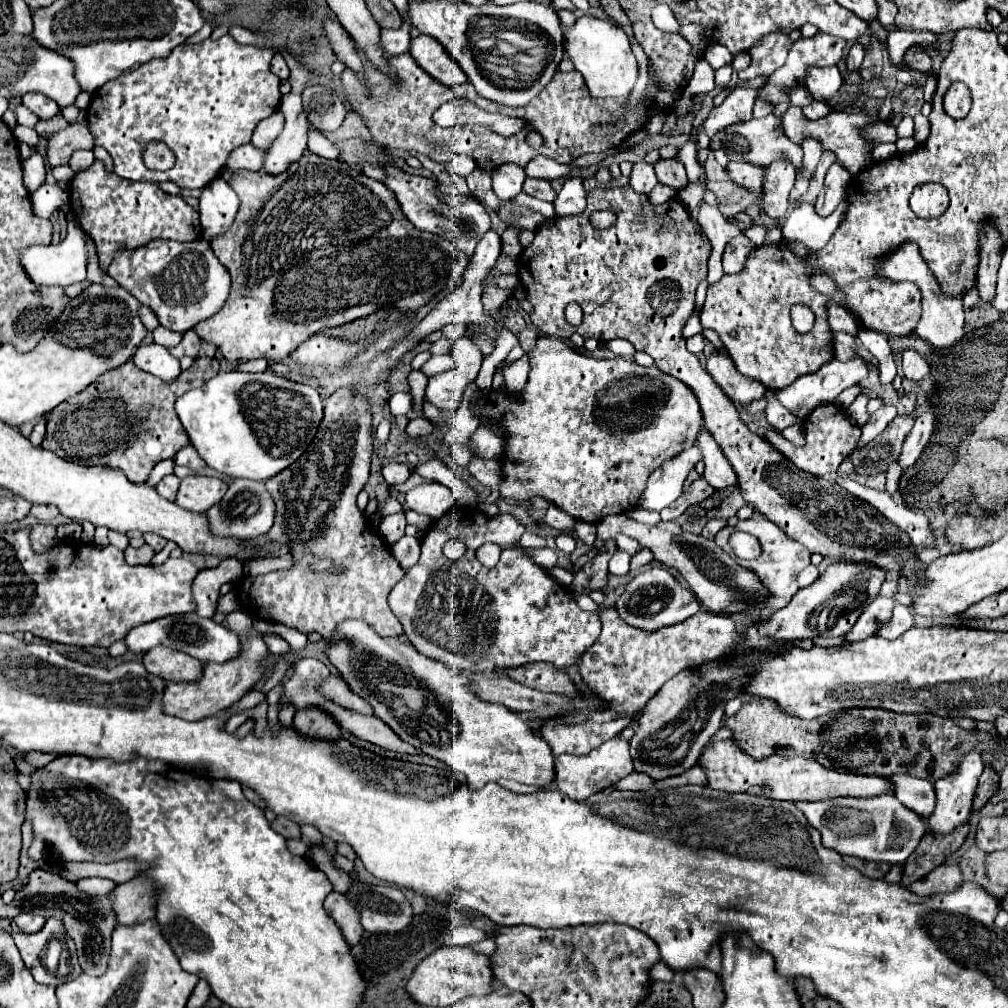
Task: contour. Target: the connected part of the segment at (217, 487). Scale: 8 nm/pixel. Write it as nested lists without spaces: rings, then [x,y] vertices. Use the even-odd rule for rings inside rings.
[[[188,476],[180,482],[176,504],[190,512],[206,512],[218,504],[228,490],[228,484],[208,476]]]

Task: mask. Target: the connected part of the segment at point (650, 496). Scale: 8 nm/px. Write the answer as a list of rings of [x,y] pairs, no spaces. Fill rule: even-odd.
[[[692,446],[682,454],[666,460],[662,466],[658,466],[648,478],[648,486],[642,494],[642,500],[638,502],[638,508],[660,512],[674,500],[678,500],[684,490],[684,480],[700,460],[702,460],[700,450]]]

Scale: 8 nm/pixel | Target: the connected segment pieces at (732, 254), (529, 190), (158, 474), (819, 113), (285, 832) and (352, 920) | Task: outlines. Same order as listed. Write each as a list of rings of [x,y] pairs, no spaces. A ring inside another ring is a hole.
[[[734,238],[730,240],[730,244],[726,246],[726,252],[724,252],[724,272],[726,274],[734,274],[734,272],[740,272],[744,268],[744,262],[746,262],[746,256],[754,250],[754,244],[748,240],[748,238]]]
[[[526,178],[524,180],[524,192],[528,196],[534,196],[534,198],[540,198],[546,202],[554,202],[554,198],[556,198],[556,192],[552,190],[550,182],[540,180],[540,178]]]
[[[170,458],[170,460],[162,460],[162,462],[158,462],[156,466],[154,466],[154,470],[152,470],[152,474],[150,474],[150,478],[148,478],[148,484],[152,484],[152,486],[156,486],[166,474],[172,474],[174,472],[174,458]]]
[[[814,101],[810,105],[803,107],[802,110],[809,120],[817,120],[818,118],[825,117],[832,112],[830,104],[826,101]]]
[[[276,816],[276,820],[270,822],[270,826],[272,826],[278,834],[282,834],[284,838],[300,838],[300,828],[298,828],[298,824],[292,822],[292,820],[288,820],[288,818]]]
[[[330,892],[328,898],[324,900],[324,910],[336,920],[336,924],[340,926],[346,942],[350,946],[358,944],[358,940],[362,938],[364,934],[364,928],[360,924],[360,914],[358,910],[354,908],[354,904],[344,896],[344,894],[338,894],[338,892]]]

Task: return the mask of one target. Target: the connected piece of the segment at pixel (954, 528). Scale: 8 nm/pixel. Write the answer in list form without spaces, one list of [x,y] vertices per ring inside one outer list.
[[[970,514],[954,516],[954,518],[948,522],[946,536],[948,536],[948,540],[950,540],[952,544],[962,546],[964,550],[978,550],[978,548],[986,546],[986,544],[992,540],[990,532],[984,530],[984,528],[980,528]]]

